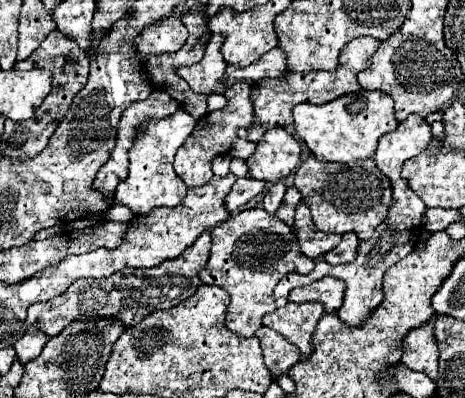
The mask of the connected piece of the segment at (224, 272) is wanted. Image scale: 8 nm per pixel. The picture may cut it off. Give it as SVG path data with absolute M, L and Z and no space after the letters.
M261 207L231 215L211 233L211 257L199 277L203 283L223 287L229 293L231 303L227 307L225 327L237 337L253 337L255 331L263 325L263 315L277 309L273 299L275 283L279 283L279 279L287 273L307 275L313 271L315 263L301 255L295 231L277 215L269 215Z

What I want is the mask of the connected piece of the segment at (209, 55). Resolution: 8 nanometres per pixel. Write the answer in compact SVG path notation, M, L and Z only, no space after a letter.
M217 33L211 35L203 59L189 67L189 85L197 93L205 93L205 95L225 93L223 77L225 77L227 63L221 55L221 43L223 43L223 35L217 35Z

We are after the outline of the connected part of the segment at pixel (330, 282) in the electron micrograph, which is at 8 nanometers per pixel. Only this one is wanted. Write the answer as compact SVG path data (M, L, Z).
M323 277L323 279L315 281L313 285L305 285L305 287L291 291L289 301L291 303L317 301L329 313L329 311L339 311L341 303L343 303L343 291L345 291L345 283L341 283L339 279L333 279L333 277Z

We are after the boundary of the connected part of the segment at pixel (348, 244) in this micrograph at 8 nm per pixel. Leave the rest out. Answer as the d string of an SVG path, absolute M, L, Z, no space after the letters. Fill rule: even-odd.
M345 233L343 239L341 239L341 243L339 243L337 247L333 247L333 251L325 253L323 259L325 259L327 263L331 263L331 265L351 263L351 261L355 259L355 255L357 255L357 245L359 245L357 235L355 235L355 233Z

